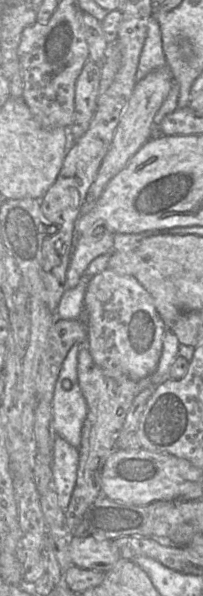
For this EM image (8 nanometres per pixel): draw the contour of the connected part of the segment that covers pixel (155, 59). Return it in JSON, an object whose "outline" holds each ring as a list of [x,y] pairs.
{"outline":[[[152,16],[148,22],[147,37],[140,55],[136,74],[137,80],[166,66],[168,67],[168,64],[163,51],[160,26],[155,17]]]}

